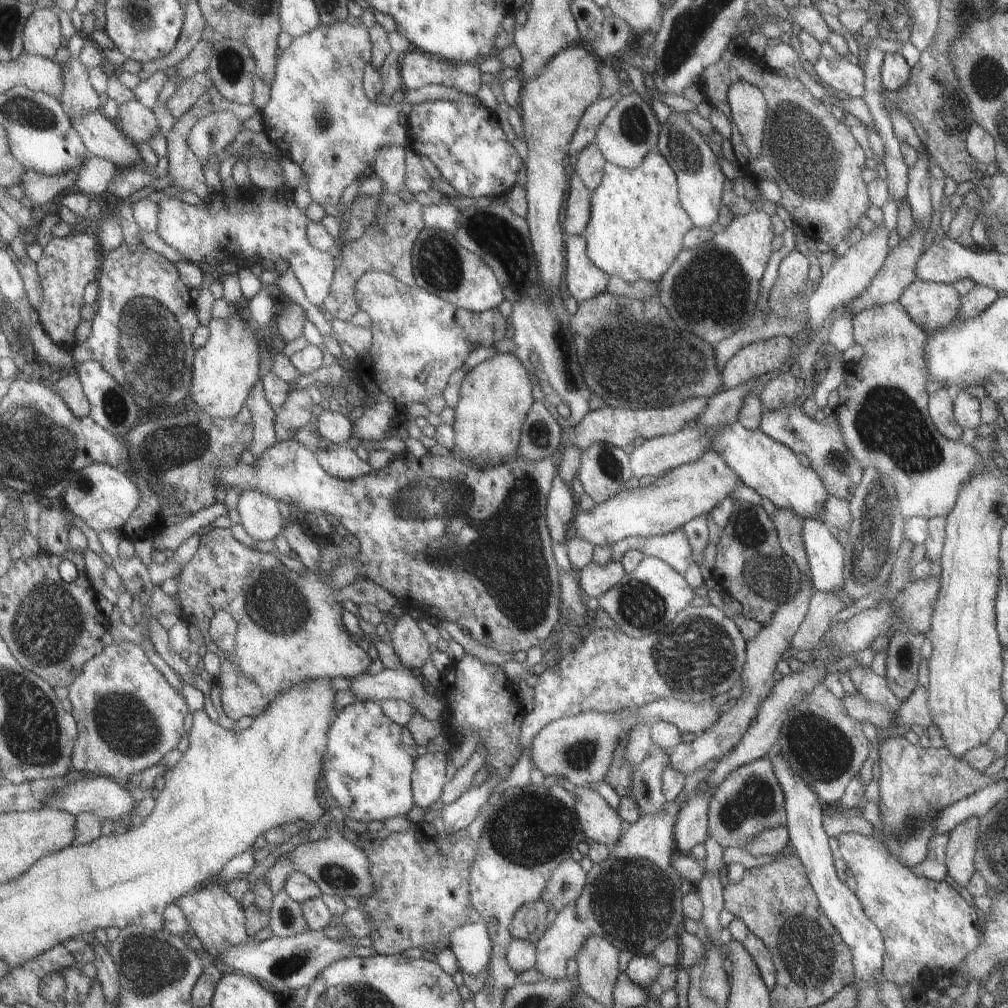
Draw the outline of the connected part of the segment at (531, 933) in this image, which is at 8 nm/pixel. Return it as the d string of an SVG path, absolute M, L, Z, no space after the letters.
M542 899L527 902L511 922L511 936L536 944L550 925L547 919L548 909L549 906Z

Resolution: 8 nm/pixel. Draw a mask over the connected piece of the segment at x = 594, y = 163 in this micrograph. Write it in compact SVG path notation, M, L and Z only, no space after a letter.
M590 143L576 155L574 172L584 182L584 186L591 192L602 180L602 171L607 160L600 154L600 150Z

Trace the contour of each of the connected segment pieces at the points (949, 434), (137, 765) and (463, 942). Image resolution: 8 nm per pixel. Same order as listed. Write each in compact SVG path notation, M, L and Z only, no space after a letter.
M942 388L933 392L928 397L927 408L930 418L940 434L948 440L958 440L962 436L963 428L954 418L954 402L947 389Z
M118 640L107 646L102 654L84 666L82 674L68 689L80 729L73 768L86 774L106 775L124 787L128 787L132 776L156 766L168 752L176 749L189 730L190 706L186 696L180 694L178 688L172 686L170 680L152 664L139 643Z
M477 918L452 934L450 947L461 968L468 970L470 974L489 968L493 942L490 940L486 925Z

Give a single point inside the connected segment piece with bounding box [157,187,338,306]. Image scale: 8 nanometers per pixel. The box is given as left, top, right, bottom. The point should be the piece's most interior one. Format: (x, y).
(247, 230)

